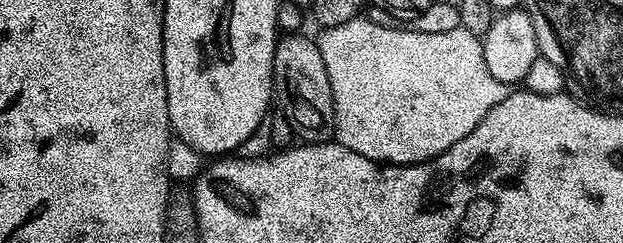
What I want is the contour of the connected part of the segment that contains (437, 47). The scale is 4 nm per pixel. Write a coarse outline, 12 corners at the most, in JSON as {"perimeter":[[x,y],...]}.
{"perimeter":[[356,18],[317,43],[334,139],[424,164],[509,95],[483,41]]}

